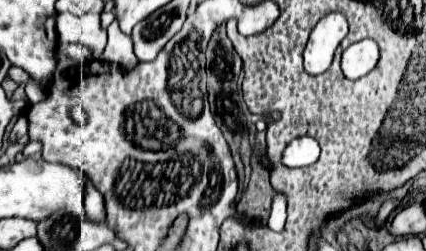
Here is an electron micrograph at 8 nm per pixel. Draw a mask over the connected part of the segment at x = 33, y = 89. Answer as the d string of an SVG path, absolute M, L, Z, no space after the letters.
M33 79L25 85L25 93L27 93L29 103L37 103L37 101L45 99L45 89L41 85L37 85Z

